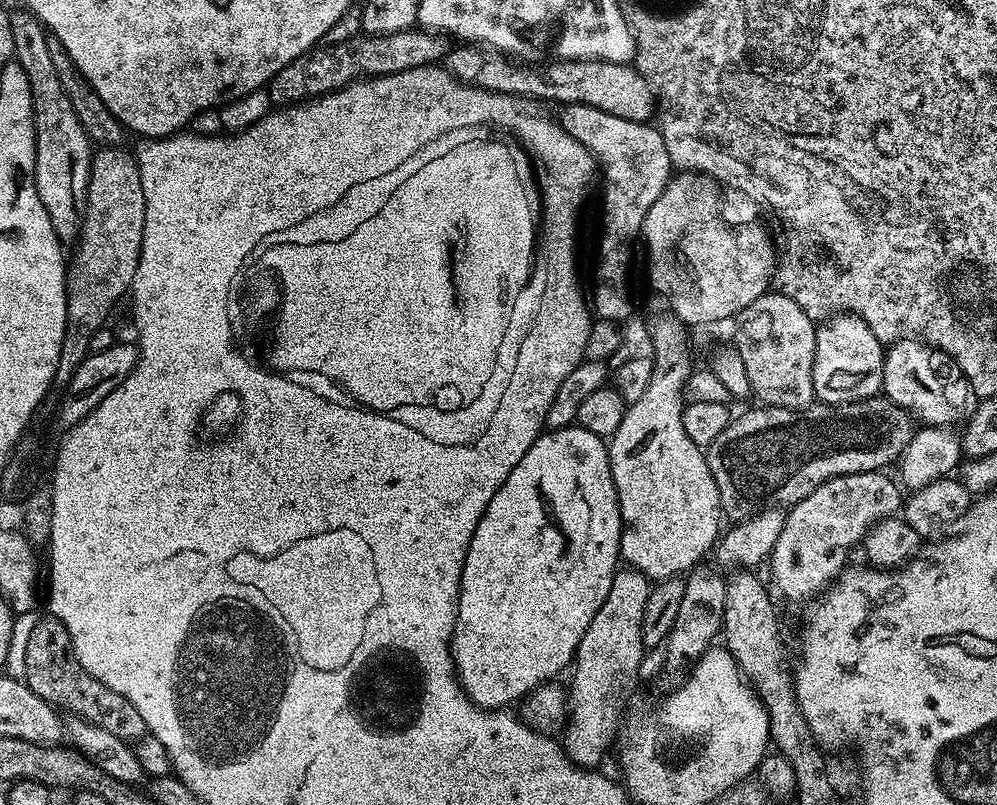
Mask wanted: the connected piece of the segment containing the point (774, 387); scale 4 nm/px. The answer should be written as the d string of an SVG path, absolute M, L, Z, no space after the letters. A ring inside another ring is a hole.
M775 290L769 291L767 294L759 296L754 302L750 302L750 306L746 306L746 310L740 313L738 317L740 329L736 332L735 343L738 345L738 351L742 362L746 366L746 378L752 387L751 395L757 396L759 403L764 406L773 406L775 408L807 408L809 404L813 403L816 391L814 390L814 350L816 349L816 329L817 325L814 323L813 317L806 314L806 310L802 310L802 306L798 306L798 302L794 302L794 298L783 296L781 292Z

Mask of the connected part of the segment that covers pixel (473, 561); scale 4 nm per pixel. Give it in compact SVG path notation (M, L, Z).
M583 426L553 428L541 432L534 446L530 446L530 450L522 454L522 462L518 462L518 466L514 466L514 470L510 470L510 474L504 477L498 494L490 498L490 506L486 506L486 514L482 514L478 522L478 530L474 530L474 538L470 538L470 546L466 550L466 562L462 566L458 618L452 635L452 661L456 663L456 676L464 688L464 693L478 707L507 709L512 706L508 704L514 703L515 700L523 701L541 684L555 681L556 675L575 661L576 651L582 642L582 634L586 634L590 622L594 622L594 614L602 610L602 602L606 602L606 594L610 594L610 582L614 582L618 565L621 563L621 530L622 518L614 478L610 474L607 443Z

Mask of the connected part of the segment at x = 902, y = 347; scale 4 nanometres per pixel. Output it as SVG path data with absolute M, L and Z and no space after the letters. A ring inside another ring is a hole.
M901 338L887 345L882 390L888 399L928 426L955 425L955 420L963 421L978 403L972 385L952 357L919 338Z

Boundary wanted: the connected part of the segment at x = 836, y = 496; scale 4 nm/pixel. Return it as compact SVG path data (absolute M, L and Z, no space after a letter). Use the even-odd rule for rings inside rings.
M887 471L850 472L833 480L827 480L818 490L814 490L806 498L791 505L787 509L782 526L782 534L778 534L778 542L770 557L772 576L776 579L775 591L788 600L804 600L815 597L829 582L836 579L849 563L848 551L859 545L869 530L888 516L895 516L902 508L902 488L895 479L888 477Z

